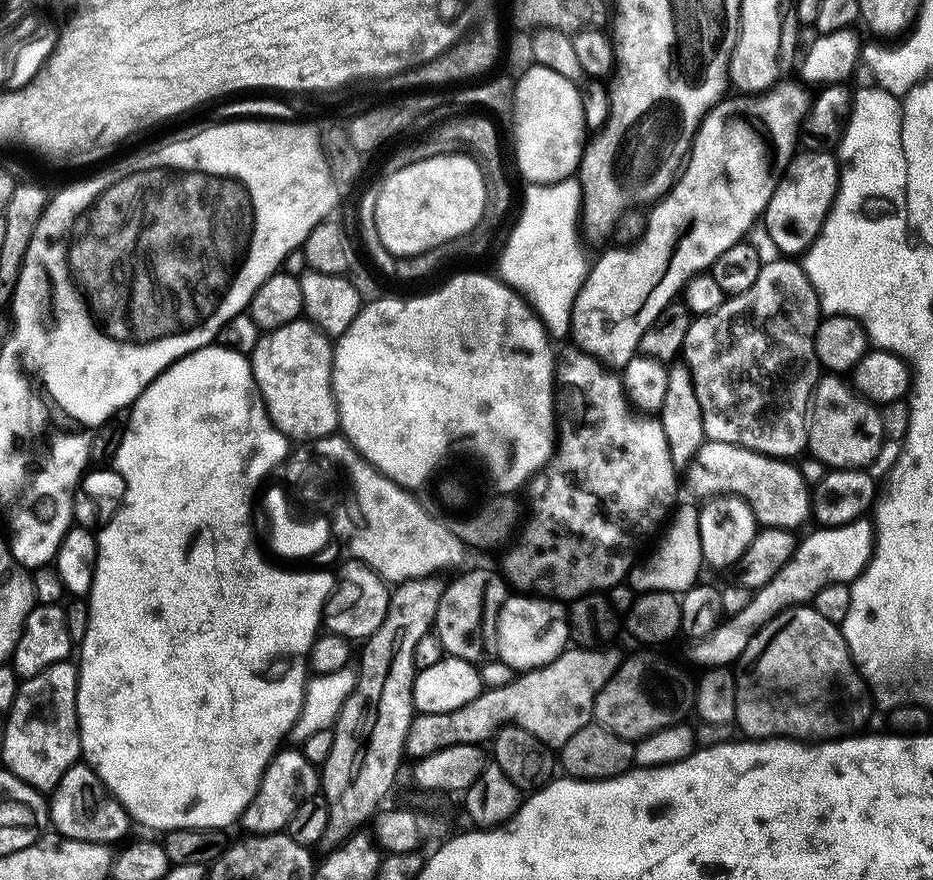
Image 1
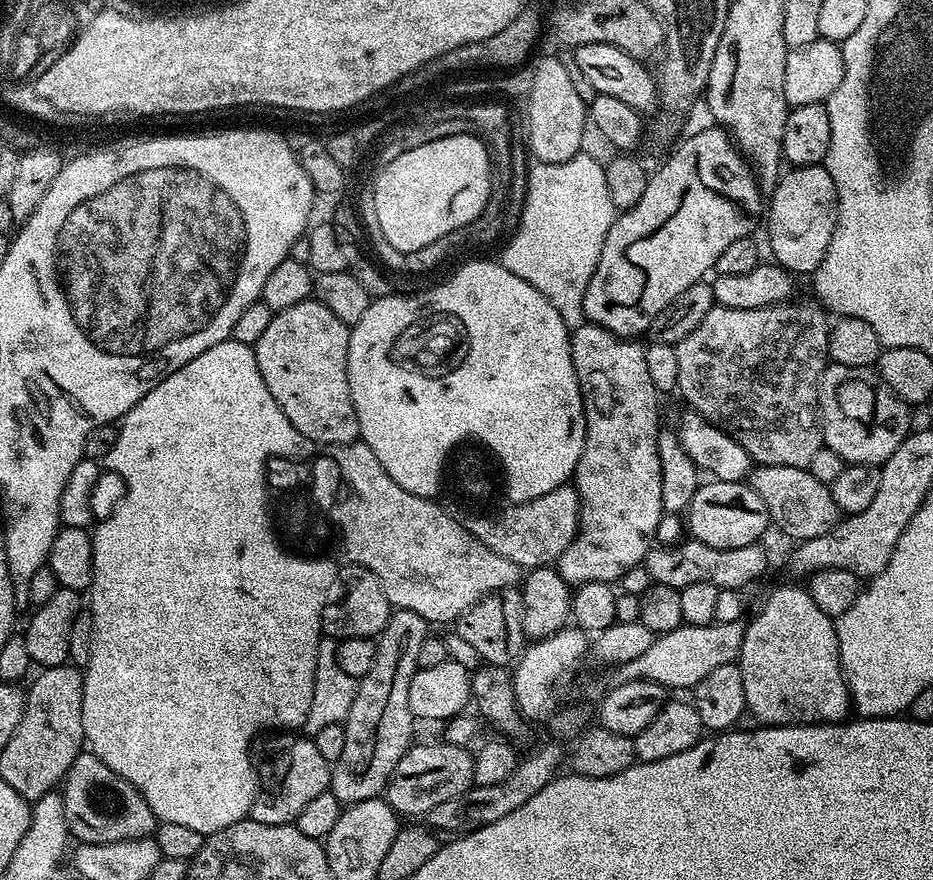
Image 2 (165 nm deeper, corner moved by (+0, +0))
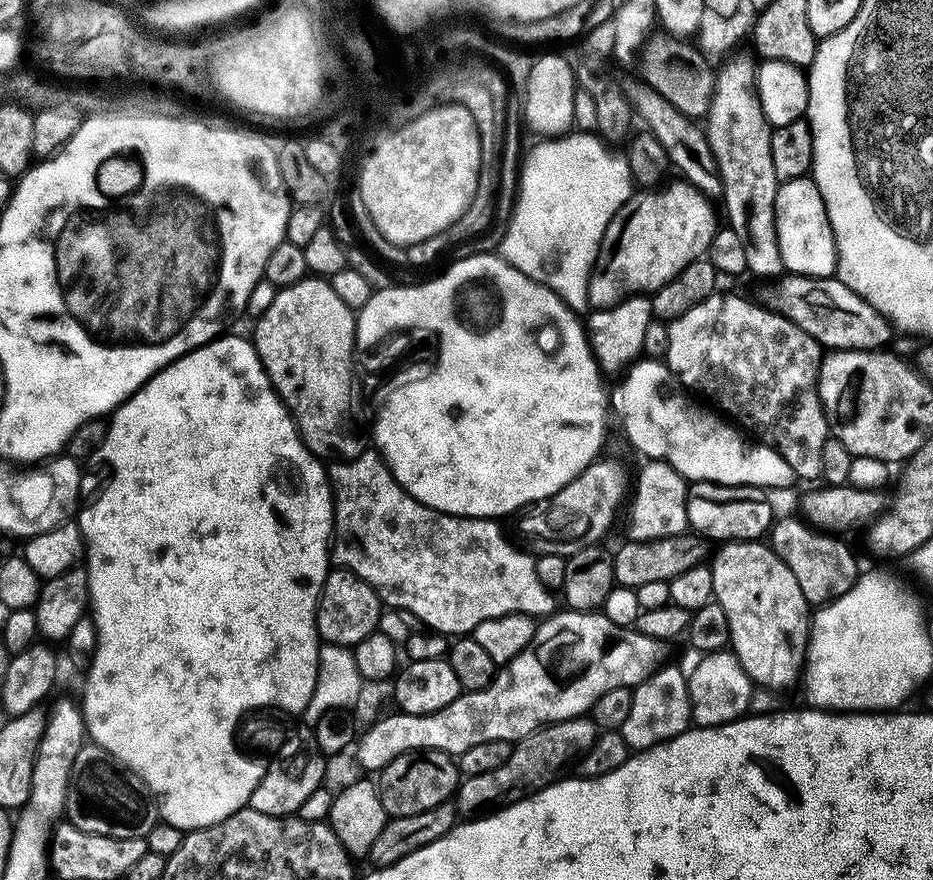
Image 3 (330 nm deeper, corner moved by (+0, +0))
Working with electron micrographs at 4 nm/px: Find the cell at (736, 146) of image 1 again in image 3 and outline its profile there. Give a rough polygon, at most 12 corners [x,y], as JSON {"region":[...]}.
{"region":[[683,178],[606,226],[593,309],[655,294],[707,253],[711,199]]}

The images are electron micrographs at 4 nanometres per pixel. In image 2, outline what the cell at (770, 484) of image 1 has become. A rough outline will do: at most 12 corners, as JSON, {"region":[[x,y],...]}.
{"region":[[762,464],[750,483],[793,541],[842,519],[808,468]]}

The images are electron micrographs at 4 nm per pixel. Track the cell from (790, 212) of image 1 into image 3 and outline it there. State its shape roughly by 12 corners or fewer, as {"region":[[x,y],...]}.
{"region":[[783,181],[774,210],[785,269],[836,272],[836,233],[820,185]]}

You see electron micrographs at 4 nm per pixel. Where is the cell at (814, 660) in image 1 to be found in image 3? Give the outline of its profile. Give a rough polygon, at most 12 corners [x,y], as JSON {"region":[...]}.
{"region":[[764,542],[711,561],[730,648],[753,685],[788,688],[810,605]]}

